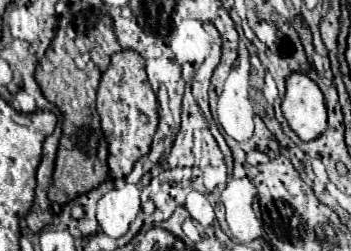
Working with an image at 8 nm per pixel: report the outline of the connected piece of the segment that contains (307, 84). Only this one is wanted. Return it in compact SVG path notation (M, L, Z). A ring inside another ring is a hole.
M305 73L287 77L283 117L301 141L313 141L327 129L327 107L321 89Z

